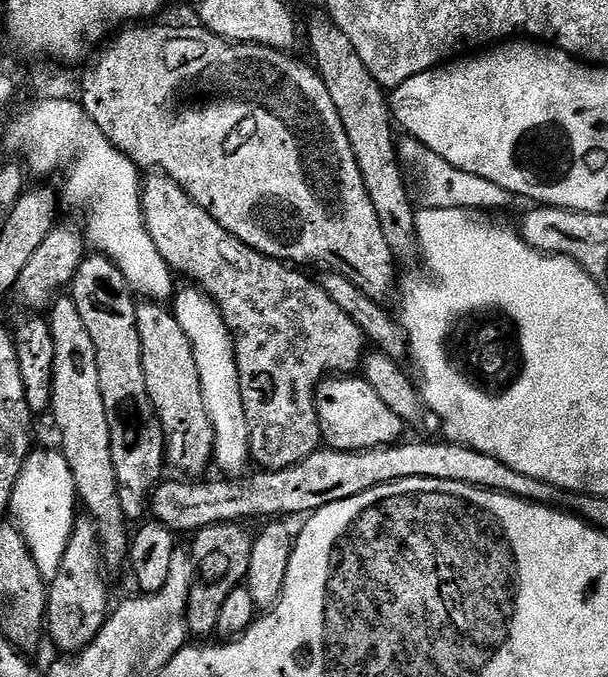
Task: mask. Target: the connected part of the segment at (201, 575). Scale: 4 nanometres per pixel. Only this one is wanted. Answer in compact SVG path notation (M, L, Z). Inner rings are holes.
M240 522L211 524L201 528L191 539L192 548L192 585L188 599L188 631L193 637L208 638L216 632L218 614L230 595L230 590L241 587L245 583L250 570L250 554L252 553L253 533L244 529Z

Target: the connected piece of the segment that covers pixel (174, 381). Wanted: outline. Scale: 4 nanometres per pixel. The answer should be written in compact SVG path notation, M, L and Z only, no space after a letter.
M140 302L136 305L138 334L142 342L142 374L146 374L150 402L166 433L167 459L188 472L200 472L207 466L208 460L210 464L213 459L212 443L216 432L212 429L212 419L206 414L190 338L175 315L164 307L160 302Z

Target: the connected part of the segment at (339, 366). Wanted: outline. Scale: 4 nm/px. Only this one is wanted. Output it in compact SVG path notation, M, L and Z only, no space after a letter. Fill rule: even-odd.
M152 174L152 176L143 181L142 191L140 193L140 208L144 211L144 221L146 222L146 230L150 234L150 238L154 242L154 246L158 248L158 254L162 254L162 258L167 262L168 267L173 273L189 276L191 283L199 287L201 292L205 292L210 300L215 301L216 307L220 309L222 318L226 322L228 329L234 333L236 342L236 361L238 362L238 374L240 375L240 389L242 390L242 402L246 406L246 418L248 424L252 428L252 451L250 453L253 461L257 460L259 467L264 470L273 468L289 468L298 462L302 462L308 455L317 451L321 447L322 437L320 435L320 417L316 415L316 393L325 379L327 372L340 372L336 374L352 374L352 372L361 367L362 361L366 355L366 337L361 328L359 328L353 318L344 313L338 305L335 304L326 293L325 289L315 284L312 280L307 280L303 276L303 271L297 270L292 266L285 266L281 261L271 260L268 256L264 256L261 252L256 252L252 248L248 248L241 240L234 238L234 234L230 234L221 226L217 220L211 216L206 210L202 210L202 206L198 206L181 188L178 187L173 180L163 174Z

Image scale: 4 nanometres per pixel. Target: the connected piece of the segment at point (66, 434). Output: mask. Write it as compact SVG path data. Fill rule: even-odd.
M71 298L57 299L46 319L54 342L50 408L56 411L56 424L64 443L62 451L74 474L75 495L88 506L87 515L95 520L100 531L104 563L109 569L116 568L128 560L130 528L128 532L129 525L118 498L120 487L110 446L112 431L102 402L102 386L98 382L98 354L82 322L82 314L78 314L78 306Z

